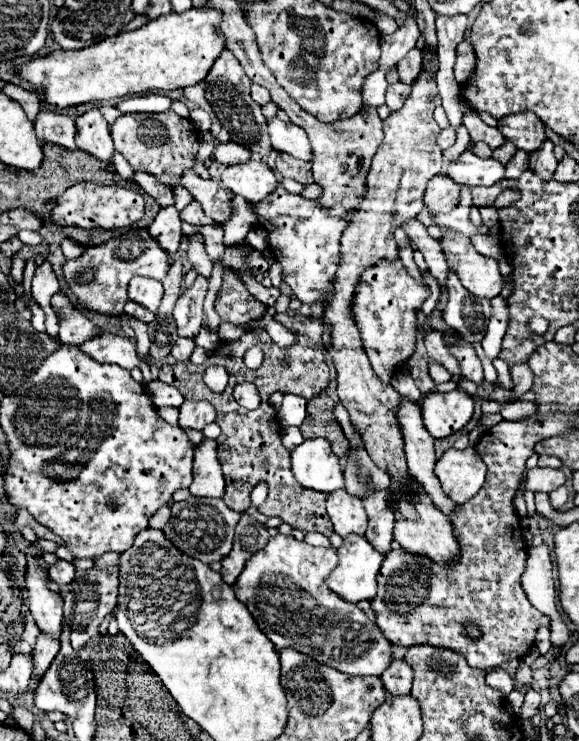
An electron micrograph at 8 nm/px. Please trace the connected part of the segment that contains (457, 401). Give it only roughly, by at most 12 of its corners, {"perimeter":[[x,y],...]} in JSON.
{"perimeter":[[460,388],[420,402],[430,436],[468,424],[474,400]]}

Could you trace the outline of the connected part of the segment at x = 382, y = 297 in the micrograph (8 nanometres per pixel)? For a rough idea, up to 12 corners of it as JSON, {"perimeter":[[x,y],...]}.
{"perimeter":[[400,258],[358,280],[352,316],[388,384],[414,354],[428,288]]}

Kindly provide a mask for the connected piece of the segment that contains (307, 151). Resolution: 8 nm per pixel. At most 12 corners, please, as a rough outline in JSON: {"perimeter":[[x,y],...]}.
{"perimeter":[[268,120],[274,150],[312,162],[312,146],[300,126]]}

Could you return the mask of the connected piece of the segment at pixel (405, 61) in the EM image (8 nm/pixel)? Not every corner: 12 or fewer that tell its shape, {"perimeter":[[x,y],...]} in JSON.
{"perimeter":[[414,48],[396,66],[400,82],[412,84],[420,72],[420,50]]}

